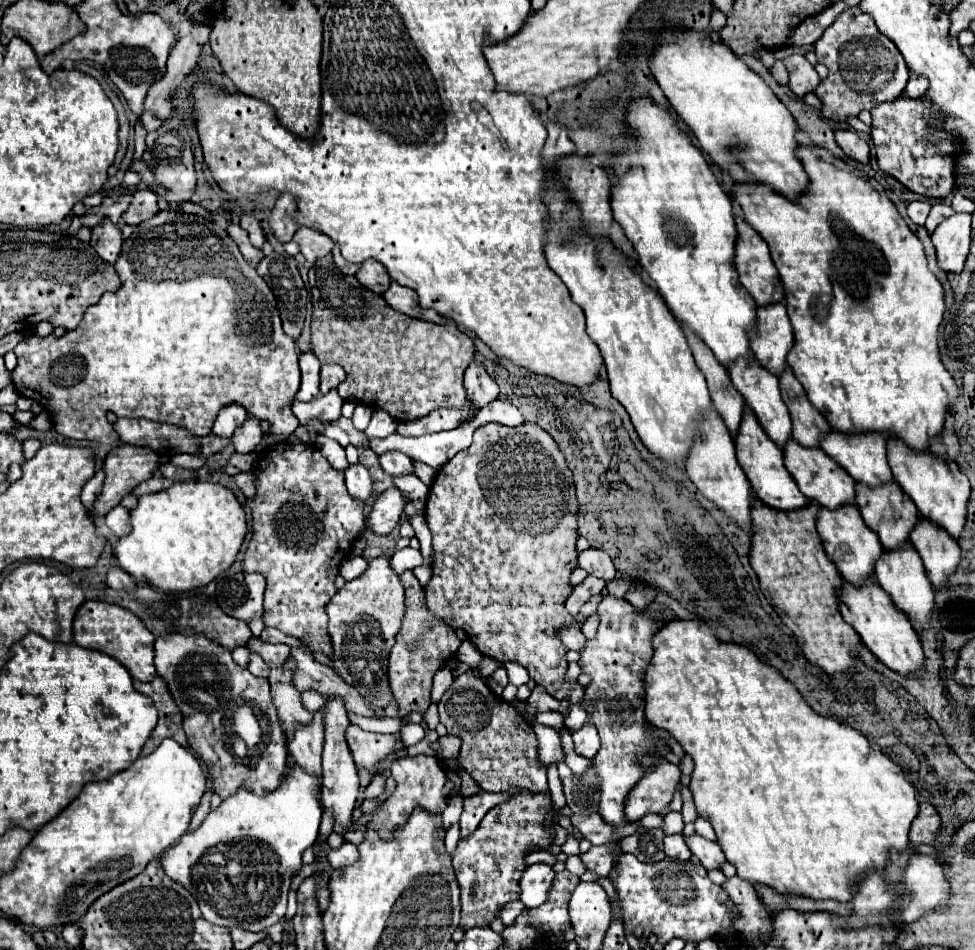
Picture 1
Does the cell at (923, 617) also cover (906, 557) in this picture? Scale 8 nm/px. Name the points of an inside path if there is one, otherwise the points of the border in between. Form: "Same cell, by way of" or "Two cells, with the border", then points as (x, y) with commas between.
Same cell, by way of (914, 587)

